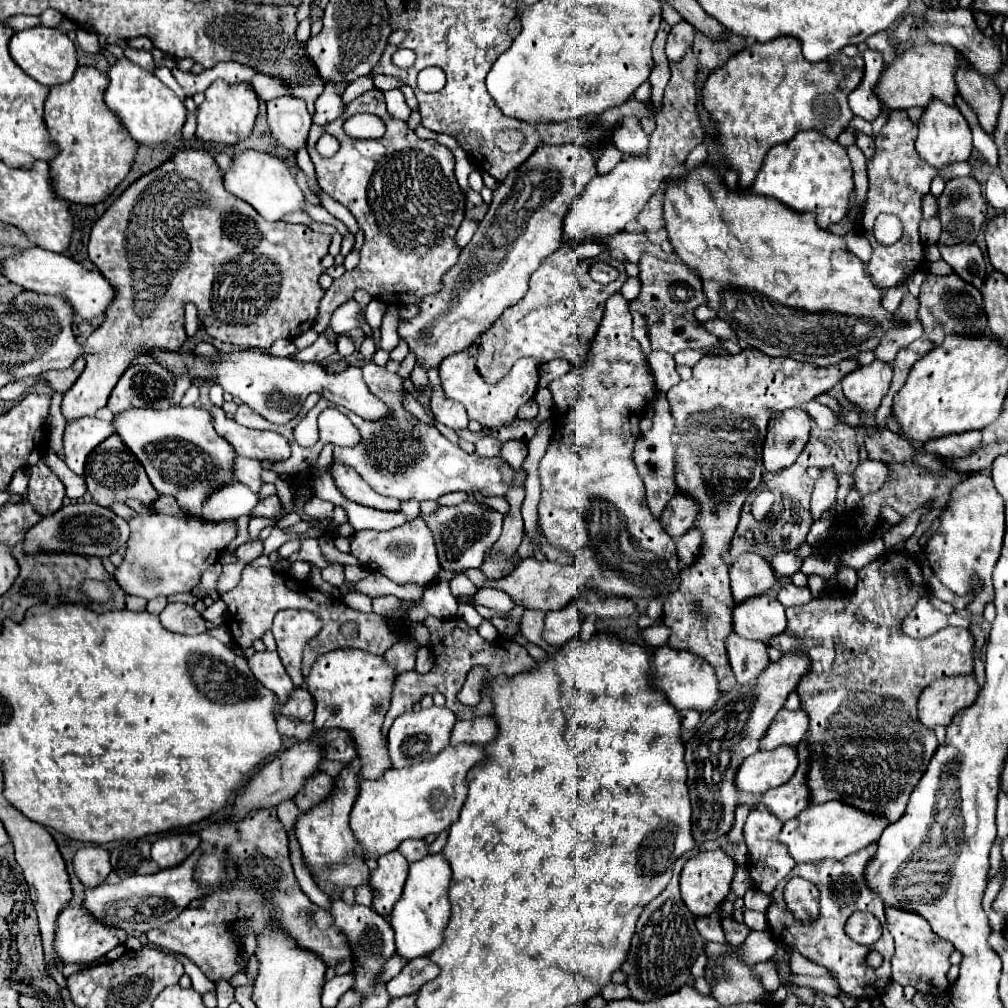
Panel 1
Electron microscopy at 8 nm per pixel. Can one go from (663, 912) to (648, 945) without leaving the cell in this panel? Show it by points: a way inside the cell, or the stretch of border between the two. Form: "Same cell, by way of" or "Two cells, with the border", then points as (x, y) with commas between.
Same cell, by way of (663, 930)

